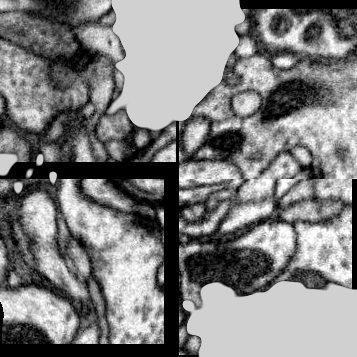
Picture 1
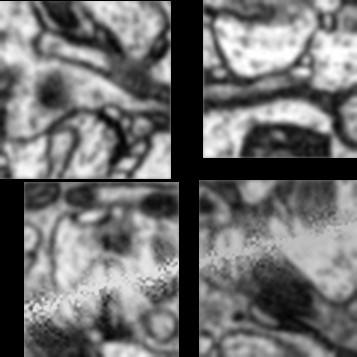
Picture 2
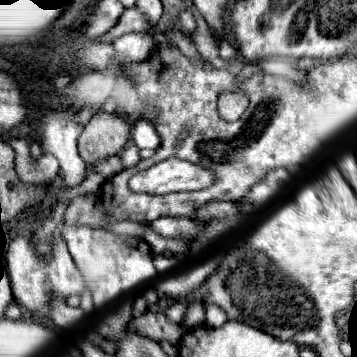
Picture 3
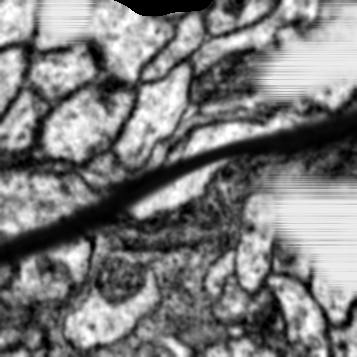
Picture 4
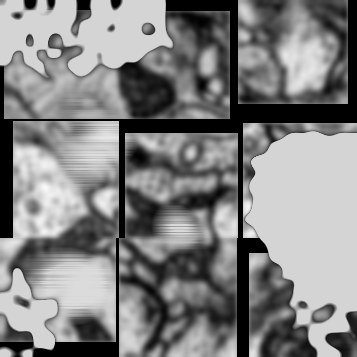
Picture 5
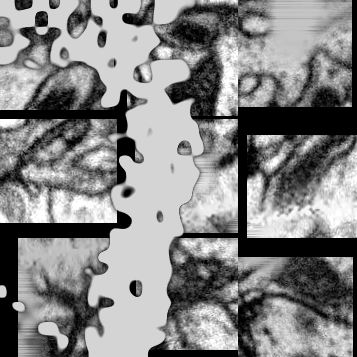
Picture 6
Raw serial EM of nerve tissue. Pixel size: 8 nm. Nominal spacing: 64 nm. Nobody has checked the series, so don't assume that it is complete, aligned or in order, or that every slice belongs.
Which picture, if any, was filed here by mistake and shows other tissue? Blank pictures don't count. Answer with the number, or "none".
4

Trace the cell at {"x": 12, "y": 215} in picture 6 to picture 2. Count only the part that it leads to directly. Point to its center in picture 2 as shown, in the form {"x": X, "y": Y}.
{"x": 342, "y": 54}

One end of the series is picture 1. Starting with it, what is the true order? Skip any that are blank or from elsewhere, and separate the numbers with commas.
1, 3, 5, 6, 2

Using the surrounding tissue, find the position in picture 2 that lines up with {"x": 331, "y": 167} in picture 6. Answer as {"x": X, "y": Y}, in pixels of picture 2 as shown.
{"x": 30, "y": 348}

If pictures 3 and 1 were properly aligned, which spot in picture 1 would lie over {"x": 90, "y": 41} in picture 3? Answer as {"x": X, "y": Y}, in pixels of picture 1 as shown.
{"x": 99, "y": 20}

